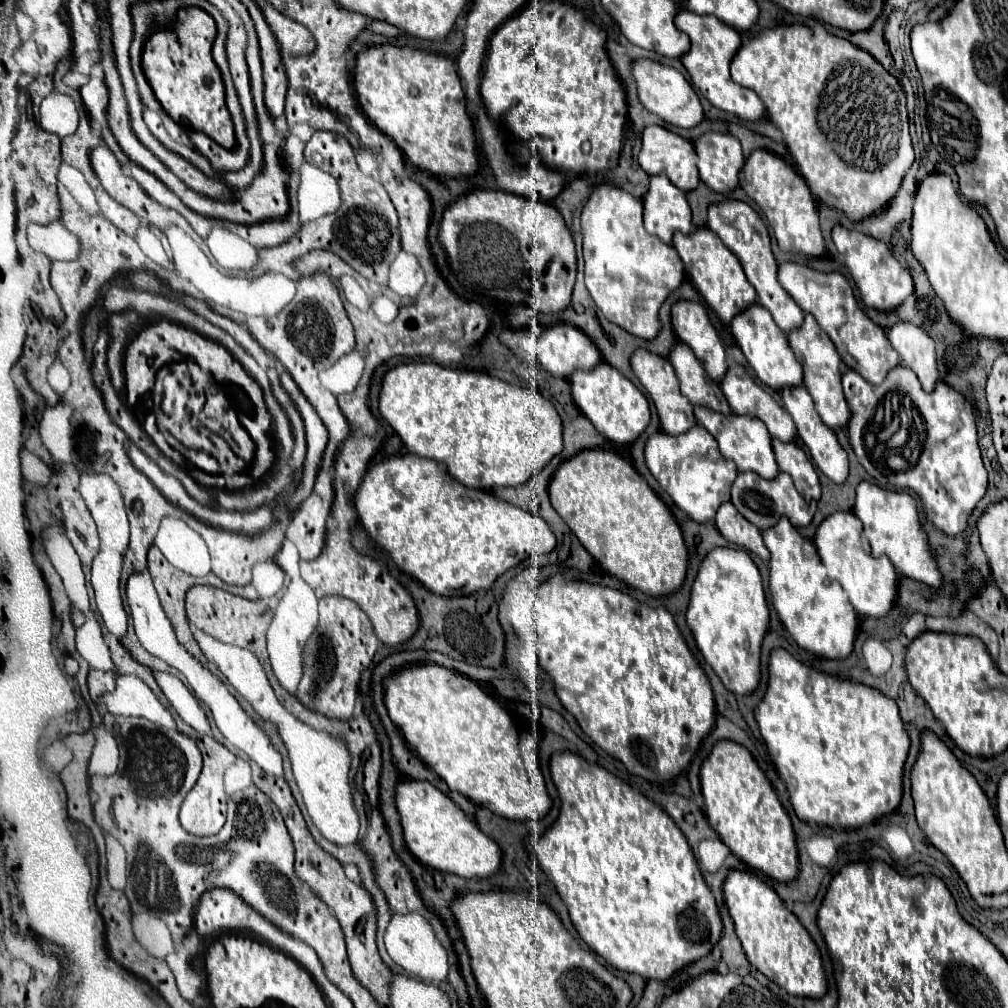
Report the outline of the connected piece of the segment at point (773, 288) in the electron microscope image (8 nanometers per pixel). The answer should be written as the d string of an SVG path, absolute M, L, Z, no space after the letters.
M724 201L724 203L712 205L708 209L708 227L740 259L748 281L754 285L754 289L758 293L758 303L770 311L776 325L784 333L790 333L790 331L798 329L804 323L804 311L792 301L792 297L778 283L778 277L776 277L778 275L778 265L776 265L772 249L770 249L770 237L768 237L766 225L758 217L758 213L742 201Z

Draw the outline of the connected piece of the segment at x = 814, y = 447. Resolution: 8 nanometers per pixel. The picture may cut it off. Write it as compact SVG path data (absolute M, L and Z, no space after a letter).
M800 385L800 387L794 387L794 389L782 389L782 399L784 399L784 407L786 411L790 413L790 417L794 419L796 427L798 427L798 437L804 441L804 445L808 447L810 451L810 457L814 461L814 465L834 483L844 483L846 477L848 477L848 455L846 451L840 447L834 431L830 427L826 427L814 407L814 401L810 397L810 393L806 393L806 389Z

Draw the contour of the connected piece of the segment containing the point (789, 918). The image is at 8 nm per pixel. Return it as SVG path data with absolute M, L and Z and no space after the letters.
M730 871L724 883L724 901L728 905L730 917L734 919L746 957L754 969L778 983L790 995L810 999L820 999L826 995L828 985L820 951L810 933L802 927L798 917L786 909L774 889L770 889L752 873Z

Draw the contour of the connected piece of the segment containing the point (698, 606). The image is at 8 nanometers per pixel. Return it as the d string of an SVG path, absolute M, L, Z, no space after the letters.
M718 547L708 553L692 585L686 621L700 653L724 687L738 695L756 691L760 683L760 647L768 631L770 611L762 577L746 551Z

